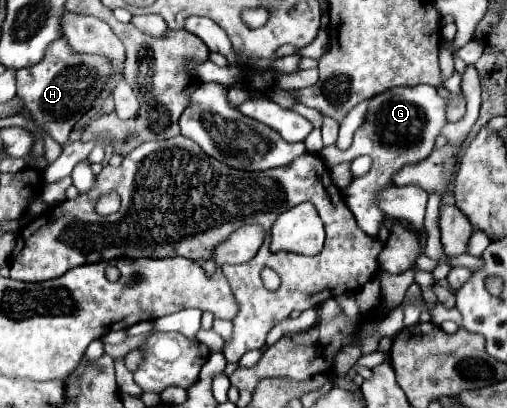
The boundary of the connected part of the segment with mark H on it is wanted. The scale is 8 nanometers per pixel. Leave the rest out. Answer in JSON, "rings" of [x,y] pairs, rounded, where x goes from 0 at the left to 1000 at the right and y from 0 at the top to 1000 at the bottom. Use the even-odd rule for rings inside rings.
{"rings":[[[128,93],[101,103],[81,152],[69,162],[34,172],[34,240],[45,250],[45,270],[57,275],[61,294],[105,343],[128,353],[136,338],[140,314],[164,284],[199,216],[211,206],[215,186],[227,172],[219,167],[215,147],[195,132],[148,132],[140,127]]]}

